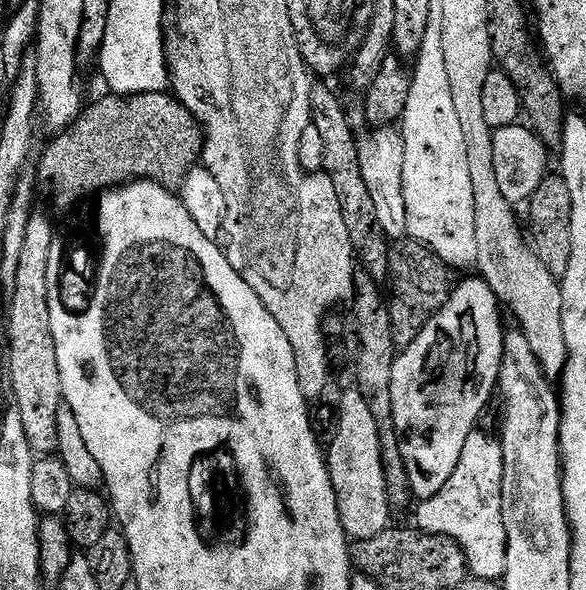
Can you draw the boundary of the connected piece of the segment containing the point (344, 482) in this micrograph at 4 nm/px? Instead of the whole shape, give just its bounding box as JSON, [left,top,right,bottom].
[326,390,394,541]

